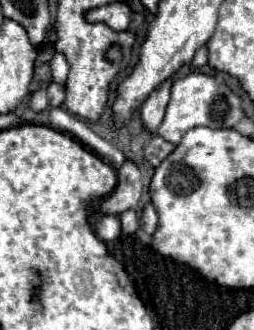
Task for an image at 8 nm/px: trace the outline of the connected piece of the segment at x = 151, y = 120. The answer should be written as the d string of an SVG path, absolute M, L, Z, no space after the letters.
M183 65L173 77L165 79L143 103L141 107L141 119L145 123L145 127L149 131L157 131L157 127L161 125L161 119L165 115L165 109L167 109L167 103L169 103L169 95L171 95L171 87L177 79L183 79L185 75L191 73L191 67L189 65Z

